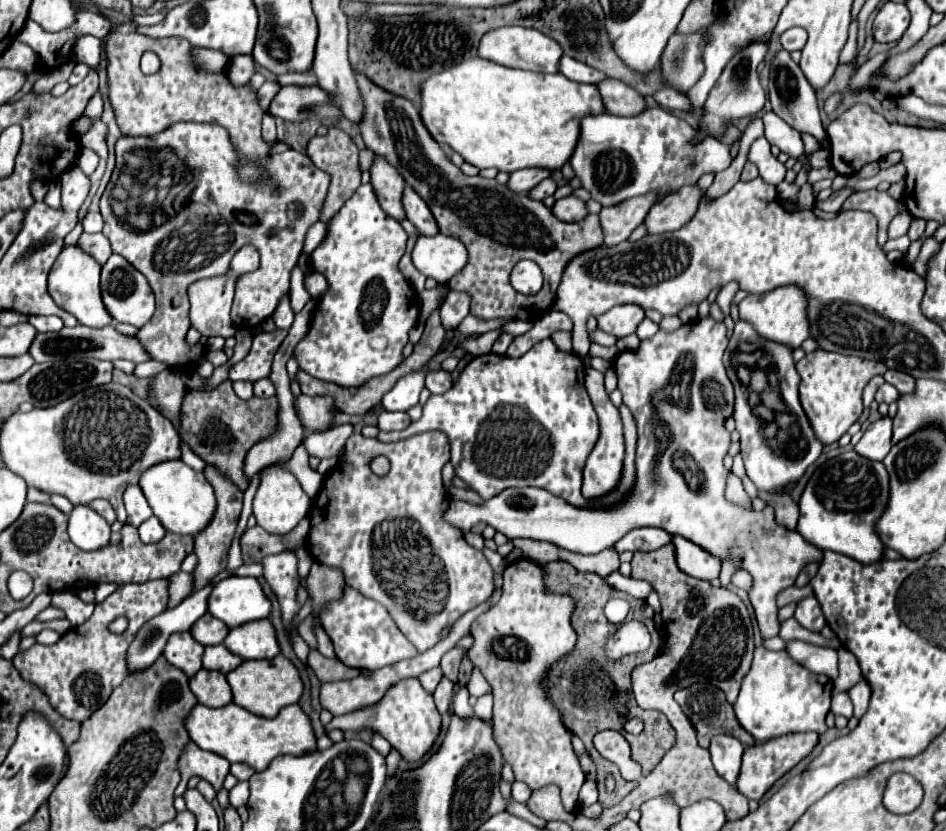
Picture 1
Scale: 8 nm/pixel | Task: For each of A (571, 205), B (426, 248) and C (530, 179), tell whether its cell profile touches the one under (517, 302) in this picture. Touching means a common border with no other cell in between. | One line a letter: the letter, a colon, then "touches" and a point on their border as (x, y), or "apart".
A: touches (565, 221)
B: touches (456, 238)
C: touches (514, 190)

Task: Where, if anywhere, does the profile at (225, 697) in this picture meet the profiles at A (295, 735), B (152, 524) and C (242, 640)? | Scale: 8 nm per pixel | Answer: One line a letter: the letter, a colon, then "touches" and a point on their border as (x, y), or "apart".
A: touches (214, 707)
B: apart
C: apart

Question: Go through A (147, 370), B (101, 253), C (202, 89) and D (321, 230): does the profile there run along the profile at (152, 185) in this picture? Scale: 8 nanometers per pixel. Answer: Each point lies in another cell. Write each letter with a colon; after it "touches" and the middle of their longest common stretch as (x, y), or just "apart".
A: touches (161, 361)
B: touches (108, 241)
C: touches (230, 142)
D: touches (306, 234)

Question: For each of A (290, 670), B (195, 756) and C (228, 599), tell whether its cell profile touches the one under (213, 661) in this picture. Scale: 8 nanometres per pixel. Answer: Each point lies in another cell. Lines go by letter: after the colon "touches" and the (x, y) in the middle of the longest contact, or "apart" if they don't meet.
A: touches (235, 668)
B: apart
C: apart

